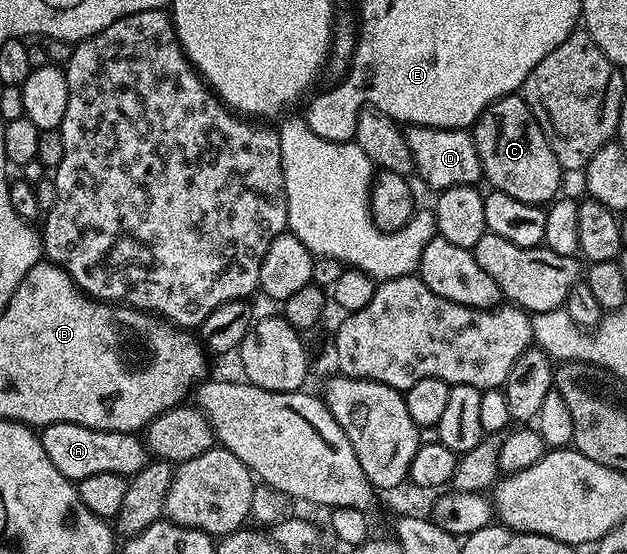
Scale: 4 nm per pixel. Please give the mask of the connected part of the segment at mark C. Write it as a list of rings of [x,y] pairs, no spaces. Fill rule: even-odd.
[[[519,94],[495,99],[477,117],[471,133],[484,170],[483,178],[486,183],[488,179],[487,186],[491,190],[506,193],[523,203],[537,205],[547,205],[561,194],[562,169],[558,165],[558,157],[554,157],[554,149],[550,149],[546,133],[542,133],[534,113]]]

